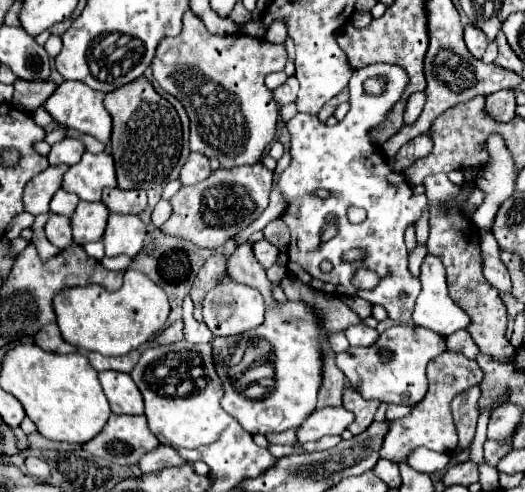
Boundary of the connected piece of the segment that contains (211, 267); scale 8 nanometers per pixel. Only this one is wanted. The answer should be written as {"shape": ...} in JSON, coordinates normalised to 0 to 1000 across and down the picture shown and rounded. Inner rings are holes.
{"shape":[[[419,514],[419,518],[404,518],[404,522],[389,535],[389,543],[381,547],[381,555],[377,555],[377,563],[373,563],[370,579],[366,579],[362,604],[366,604],[366,612],[370,612],[370,644],[373,644],[377,652],[385,652],[385,612],[389,612],[389,600],[392,600],[404,583],[419,579],[423,567],[434,559],[434,551],[430,551],[430,530],[434,530],[434,522],[423,518],[423,514]]]}

